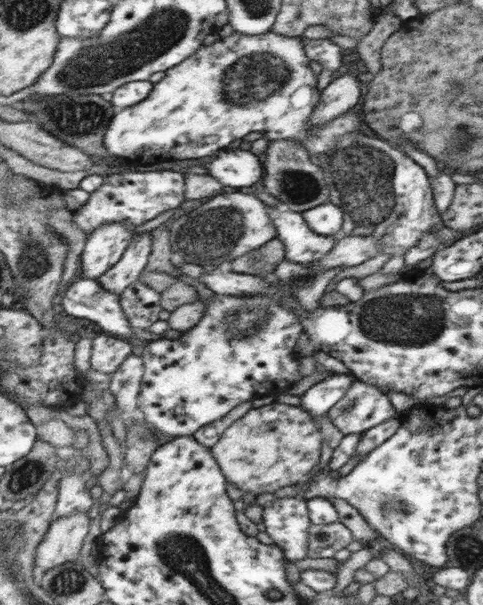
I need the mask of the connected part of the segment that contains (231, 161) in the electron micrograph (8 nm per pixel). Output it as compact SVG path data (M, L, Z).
M240 148L220 151L206 163L208 175L226 187L240 187L250 190L250 185L260 181L262 167L250 150L240 151Z

